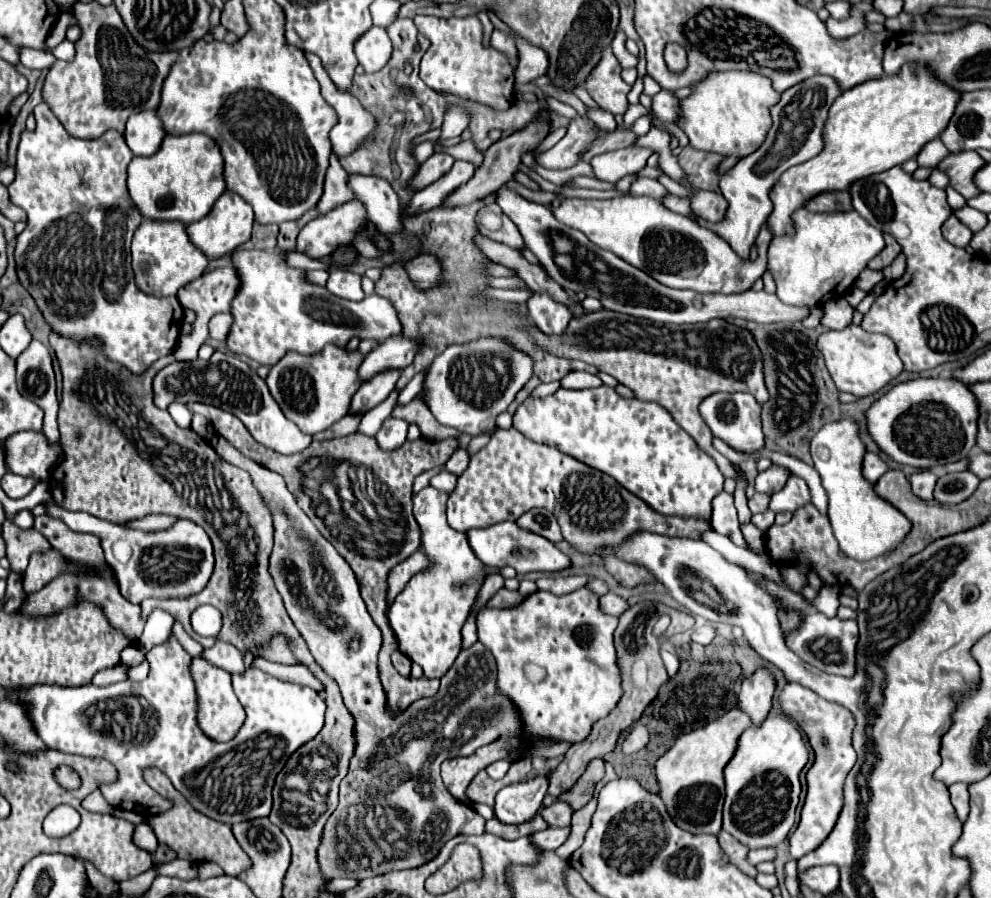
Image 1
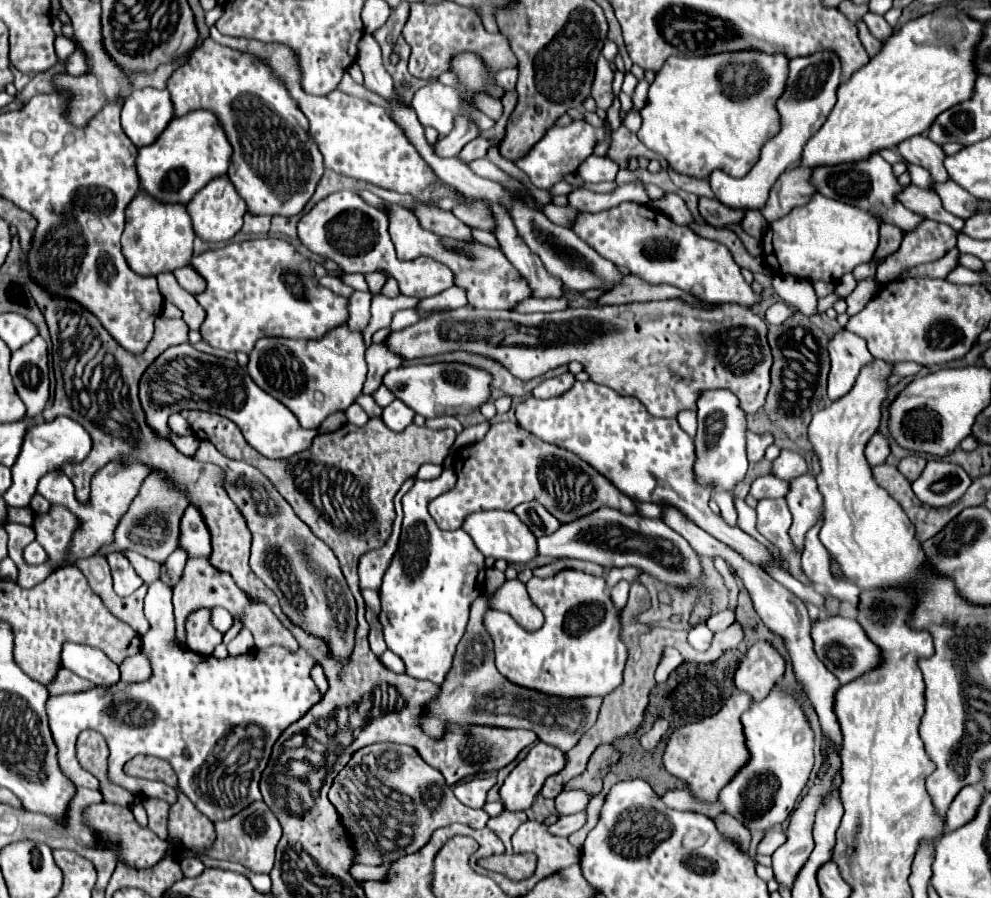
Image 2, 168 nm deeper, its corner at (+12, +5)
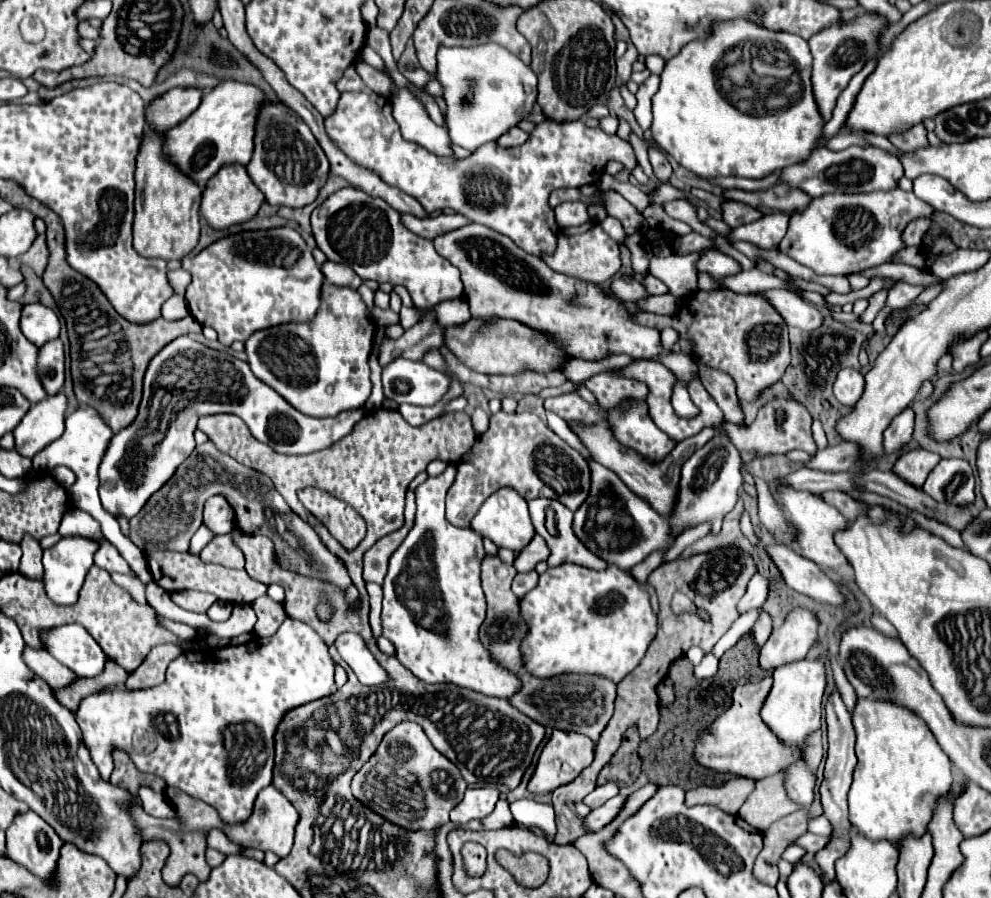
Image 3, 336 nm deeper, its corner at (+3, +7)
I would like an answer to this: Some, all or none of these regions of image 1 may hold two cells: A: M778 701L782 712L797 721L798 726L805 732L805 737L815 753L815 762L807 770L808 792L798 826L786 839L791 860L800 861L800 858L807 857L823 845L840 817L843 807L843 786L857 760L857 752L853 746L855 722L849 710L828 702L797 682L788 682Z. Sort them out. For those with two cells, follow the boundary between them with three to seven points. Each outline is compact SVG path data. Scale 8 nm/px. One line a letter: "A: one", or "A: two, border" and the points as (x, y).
A: one

